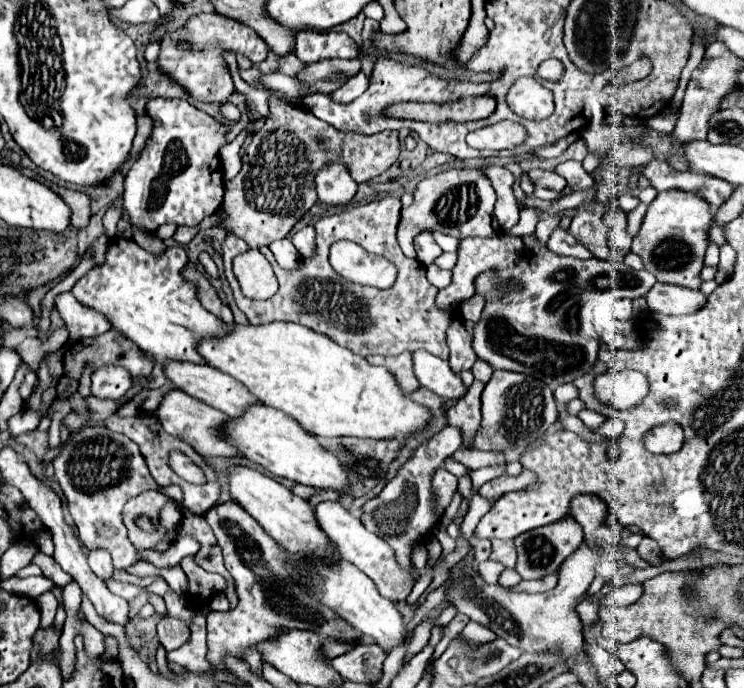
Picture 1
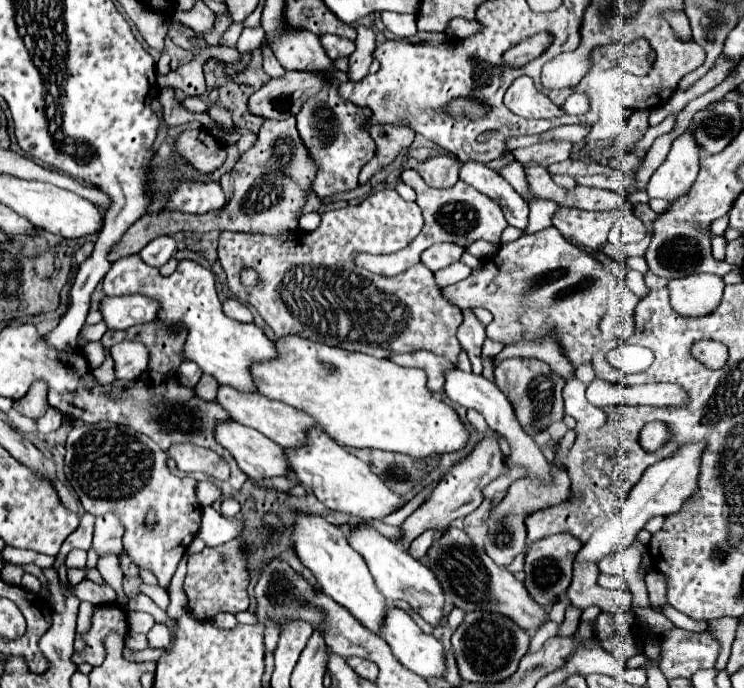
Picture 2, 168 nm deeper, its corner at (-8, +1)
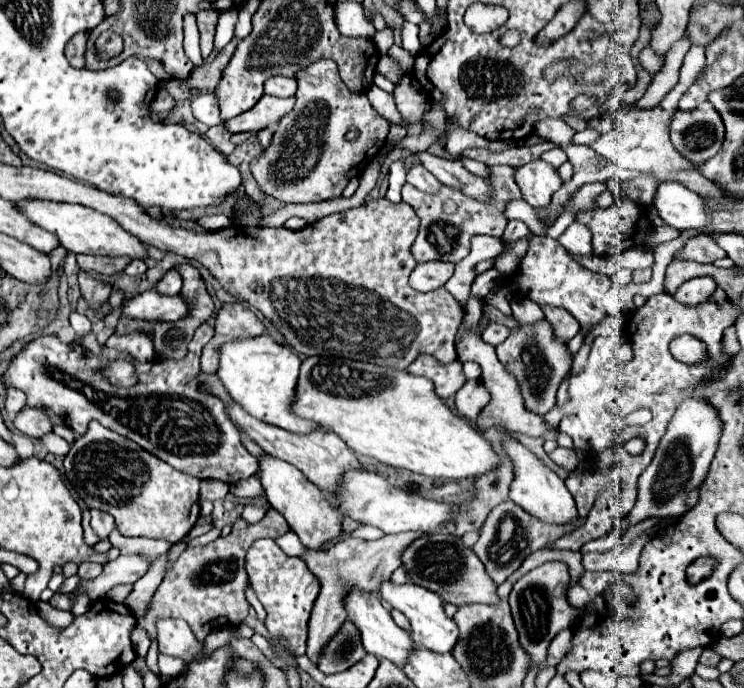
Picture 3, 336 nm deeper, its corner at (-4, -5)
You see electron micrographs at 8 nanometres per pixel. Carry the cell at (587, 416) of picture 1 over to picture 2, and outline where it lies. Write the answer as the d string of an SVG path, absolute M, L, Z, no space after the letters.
M572 371L572 377L566 383L566 387L564 387L564 403L566 403L566 415L570 415L570 417L576 419L576 431L580 431L580 433L586 431L588 427L596 427L596 425L606 423L606 413L602 409L590 405L588 399L586 399L586 395L584 395L584 391L586 391L586 385L576 377L576 371Z

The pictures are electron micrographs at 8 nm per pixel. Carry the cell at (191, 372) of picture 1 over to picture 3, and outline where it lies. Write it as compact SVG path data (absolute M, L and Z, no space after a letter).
M228 403L224 407L228 419L242 431L246 433L254 443L258 443L266 453L282 459L282 461L288 461L292 465L296 465L306 477L308 481L312 481L316 487L320 487L326 495L332 493L336 481L340 479L340 473L344 469L352 469L352 467L362 467L356 459L356 455L344 445L344 441L336 435L336 433L324 433L324 431L312 431L312 433L292 433L292 431L286 431L286 429L280 429L276 425L268 425L248 413L244 413L244 409L240 409L240 405L236 403Z

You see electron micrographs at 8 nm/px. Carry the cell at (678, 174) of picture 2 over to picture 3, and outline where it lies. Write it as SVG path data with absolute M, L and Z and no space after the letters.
M662 181L656 189L652 205L664 223L678 231L700 229L708 225L702 197L678 181Z

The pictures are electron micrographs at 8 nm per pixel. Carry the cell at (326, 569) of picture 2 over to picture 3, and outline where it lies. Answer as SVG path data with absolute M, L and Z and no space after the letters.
M350 589L346 593L346 597L344 597L344 609L348 613L348 621L354 623L356 629L360 631L362 645L364 645L364 649L368 653L378 655L378 657L386 657L388 661L396 663L398 667L404 665L408 651L414 647L414 641L412 641L412 637L406 631L402 631L392 621L390 613L382 607L378 593L370 593L370 591L364 591L364 589Z

